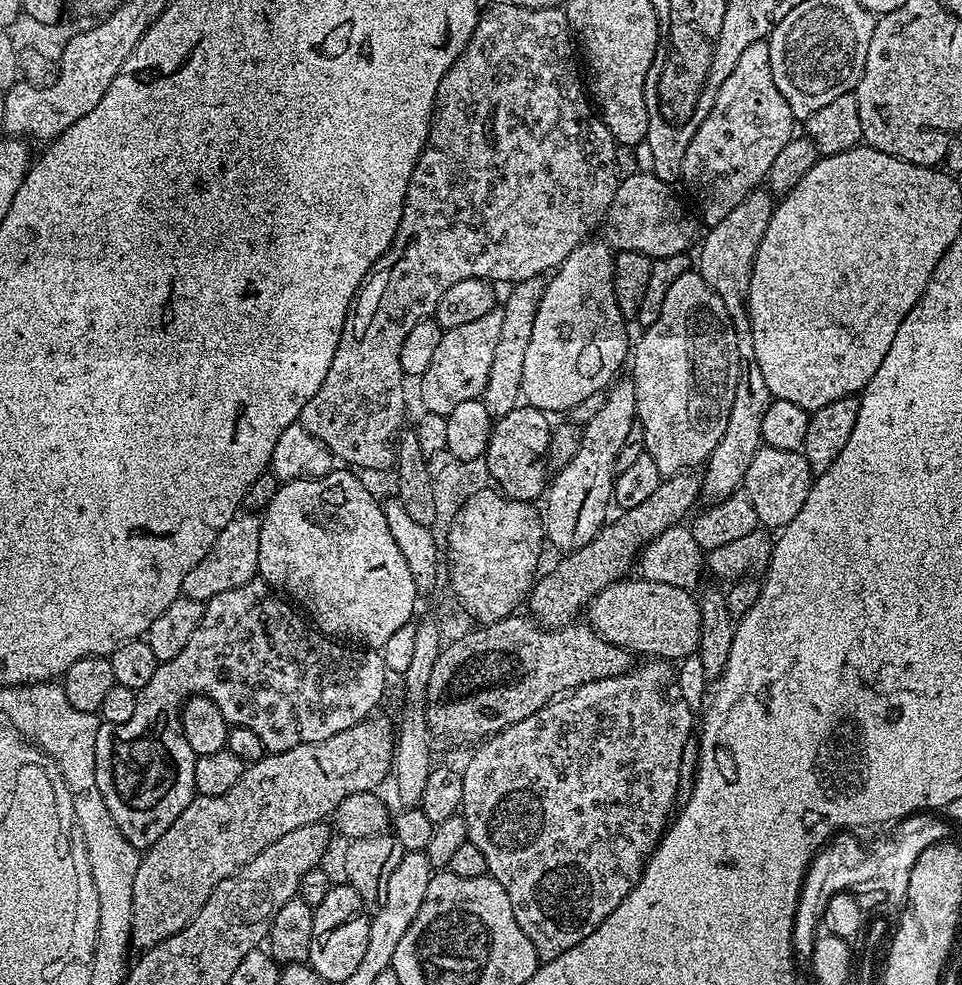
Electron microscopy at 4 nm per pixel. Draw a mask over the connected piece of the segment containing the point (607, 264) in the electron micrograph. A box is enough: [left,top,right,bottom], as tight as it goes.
[522,170,698,414]

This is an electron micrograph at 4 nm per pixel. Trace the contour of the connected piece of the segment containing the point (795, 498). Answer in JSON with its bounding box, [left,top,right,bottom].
[743,446,813,530]

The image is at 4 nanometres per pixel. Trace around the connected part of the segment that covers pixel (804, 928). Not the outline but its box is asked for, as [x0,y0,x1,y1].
[792,832,882,960]

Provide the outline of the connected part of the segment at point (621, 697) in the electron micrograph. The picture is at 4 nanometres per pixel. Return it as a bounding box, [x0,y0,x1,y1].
[462,658,693,962]

